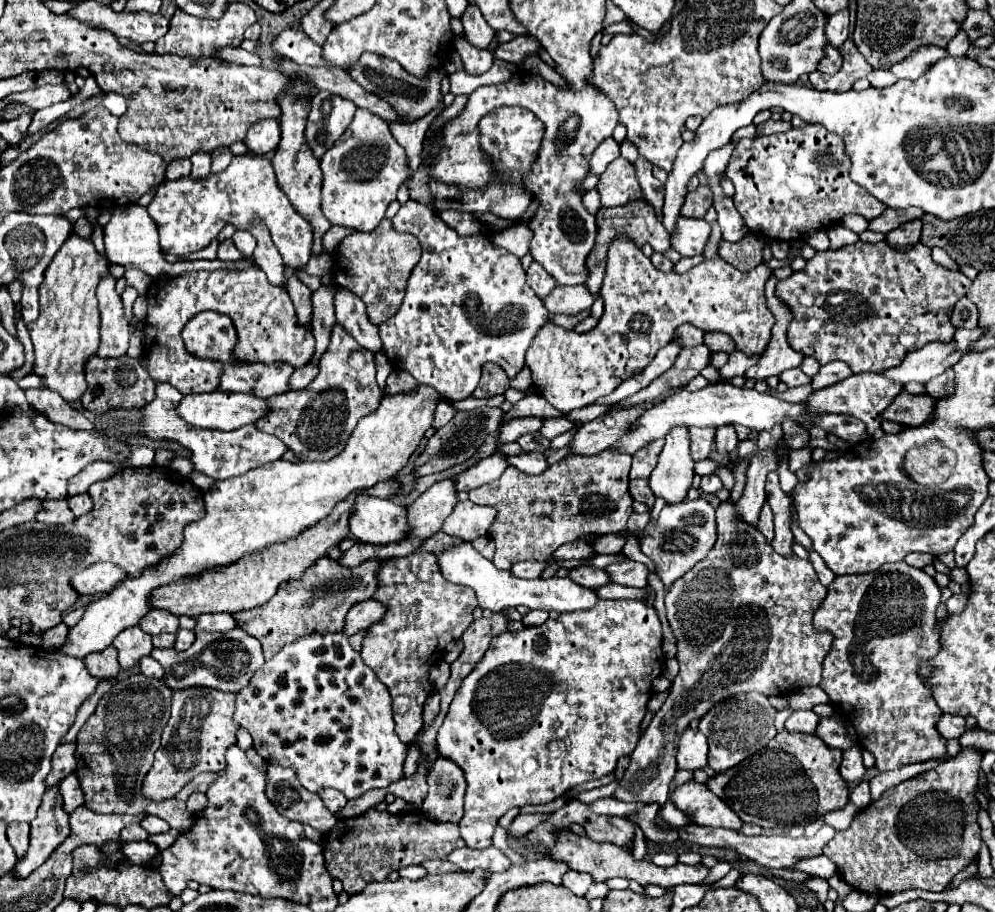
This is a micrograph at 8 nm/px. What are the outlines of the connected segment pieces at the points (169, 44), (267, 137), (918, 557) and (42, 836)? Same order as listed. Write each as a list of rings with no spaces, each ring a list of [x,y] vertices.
[[[229,3],[223,17],[219,19],[201,19],[189,13],[183,13],[181,9],[175,11],[171,17],[171,25],[165,37],[161,37],[155,43],[155,53],[175,53],[181,57],[217,57],[219,49],[225,47],[241,47],[245,29],[255,23],[255,11],[245,3]]]
[[[261,119],[247,131],[245,145],[249,147],[251,153],[267,155],[277,149],[279,137],[281,137],[279,121],[277,119]]]
[[[909,553],[909,555],[905,557],[905,563],[923,569],[927,563],[933,563],[933,555],[927,555],[927,553]]]
[[[49,787],[43,795],[37,817],[31,821],[31,841],[25,859],[15,867],[17,877],[27,877],[33,869],[41,867],[47,857],[57,849],[69,835],[69,815],[63,809],[63,797],[59,797],[59,787]]]

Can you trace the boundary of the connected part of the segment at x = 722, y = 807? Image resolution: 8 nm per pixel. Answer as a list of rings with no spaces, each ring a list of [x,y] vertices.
[[[687,781],[673,791],[673,803],[677,809],[691,813],[697,825],[707,827],[725,827],[733,831],[741,831],[743,821],[739,815],[727,807],[715,793],[711,793],[705,785],[697,781]]]

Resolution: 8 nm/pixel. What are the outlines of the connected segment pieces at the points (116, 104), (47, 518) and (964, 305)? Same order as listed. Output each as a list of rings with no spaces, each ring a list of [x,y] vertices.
[[[103,93],[102,103],[117,117],[121,117],[125,113],[125,109],[127,109],[125,99],[119,93]]]
[[[43,501],[43,509],[37,513],[37,519],[45,525],[65,525],[75,519],[67,501]]]
[[[967,297],[959,299],[951,313],[951,323],[953,323],[953,327],[975,329],[977,327],[977,307]]]

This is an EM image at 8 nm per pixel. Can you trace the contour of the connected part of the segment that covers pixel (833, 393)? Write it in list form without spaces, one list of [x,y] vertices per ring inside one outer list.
[[[859,373],[859,375],[851,375],[851,377],[843,379],[843,381],[839,381],[839,385],[831,385],[827,389],[815,391],[807,399],[807,407],[813,413],[845,413],[845,415],[853,415],[853,417],[861,419],[867,425],[867,429],[869,429],[867,435],[871,439],[879,439],[883,435],[883,429],[881,429],[883,411],[897,397],[897,393],[901,393],[901,389],[903,389],[901,383],[887,381],[879,373]]]

